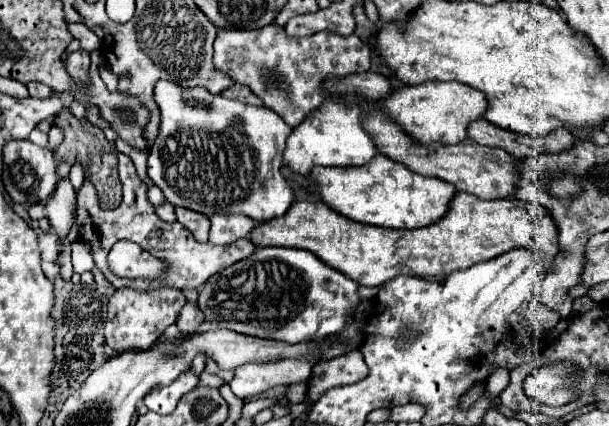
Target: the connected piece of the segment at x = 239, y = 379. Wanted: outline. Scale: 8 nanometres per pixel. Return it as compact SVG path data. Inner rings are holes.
M284 359L270 365L244 365L234 369L234 379L228 383L238 399L250 397L250 393L264 393L276 385L292 385L310 377L312 361Z

